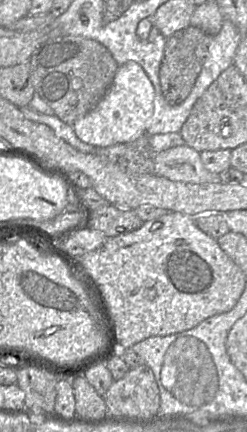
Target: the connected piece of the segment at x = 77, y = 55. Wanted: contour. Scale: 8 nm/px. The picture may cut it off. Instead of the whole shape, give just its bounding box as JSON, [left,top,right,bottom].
[30,35,119,125]

